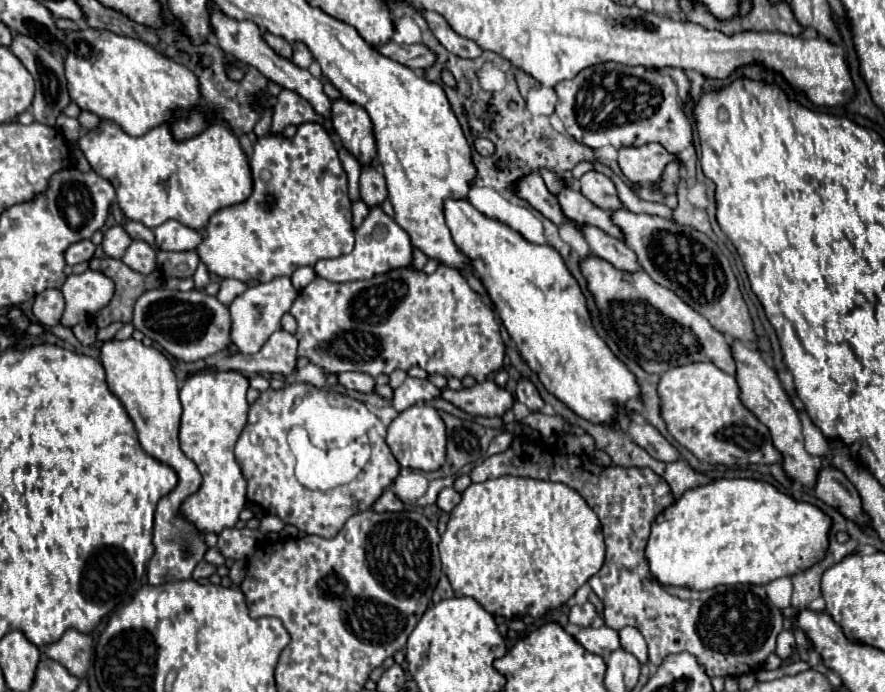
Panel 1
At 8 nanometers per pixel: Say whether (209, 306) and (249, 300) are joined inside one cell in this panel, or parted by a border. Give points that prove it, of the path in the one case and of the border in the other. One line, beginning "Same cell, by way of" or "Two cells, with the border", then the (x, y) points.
Two cells, with the border (229, 306), (229, 312), (232, 316), (233, 321), (231, 328), (231, 338), (233, 344)

